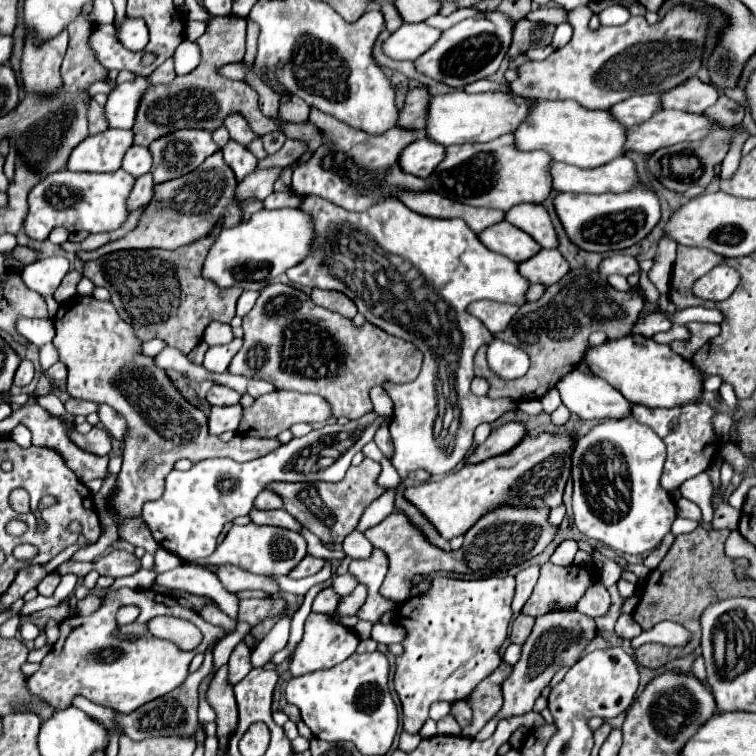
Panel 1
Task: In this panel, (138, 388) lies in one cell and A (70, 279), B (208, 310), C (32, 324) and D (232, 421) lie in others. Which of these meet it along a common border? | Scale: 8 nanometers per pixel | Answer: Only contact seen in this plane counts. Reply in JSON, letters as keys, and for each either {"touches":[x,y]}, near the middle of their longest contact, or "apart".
{"A":{"touches":[67,299]},"B":{"touches":[125,321]},"C":{"touches":[54,330]},"D":{"touches":[207,428]}}

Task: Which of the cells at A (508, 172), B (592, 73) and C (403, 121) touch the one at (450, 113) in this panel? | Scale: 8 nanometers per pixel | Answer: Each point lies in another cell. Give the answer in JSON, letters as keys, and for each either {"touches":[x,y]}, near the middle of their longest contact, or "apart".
{"A":{"touches":[478,141]},"B":{"touches":[522,96]},"C":{"touches":[425,112]}}

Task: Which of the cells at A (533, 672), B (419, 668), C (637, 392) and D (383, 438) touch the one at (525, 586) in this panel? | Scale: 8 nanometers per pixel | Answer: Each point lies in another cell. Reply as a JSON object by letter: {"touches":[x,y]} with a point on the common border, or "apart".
{"A":"apart","B":{"touches":[513,596]},"C":"apart","D":"apart"}

